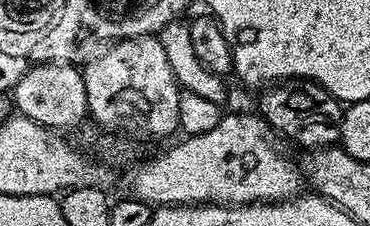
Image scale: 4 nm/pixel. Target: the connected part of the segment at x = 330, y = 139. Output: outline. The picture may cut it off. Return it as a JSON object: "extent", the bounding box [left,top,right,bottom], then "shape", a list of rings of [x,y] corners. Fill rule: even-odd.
{"extent":[260,79,343,149],"shape":[[[286,79],[270,86],[261,99],[260,114],[274,132],[286,135],[293,143],[308,149],[332,147],[341,137],[343,104],[327,89],[309,79]]]}

